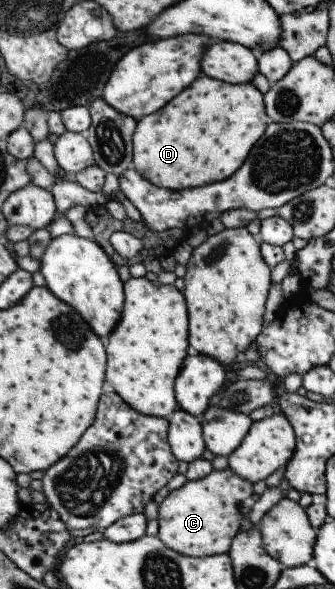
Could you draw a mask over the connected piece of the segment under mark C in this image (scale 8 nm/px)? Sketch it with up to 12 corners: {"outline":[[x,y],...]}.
{"outline":[[230,468],[170,490],[156,537],[183,556],[227,553],[252,484]]}

